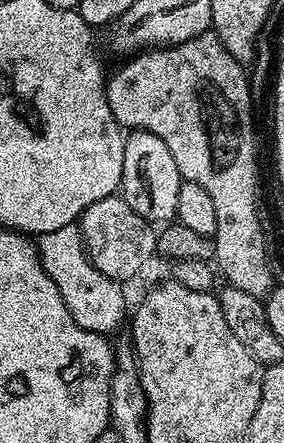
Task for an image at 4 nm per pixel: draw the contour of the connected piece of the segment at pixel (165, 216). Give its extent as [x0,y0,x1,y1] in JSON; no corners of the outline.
[120,129,184,225]

